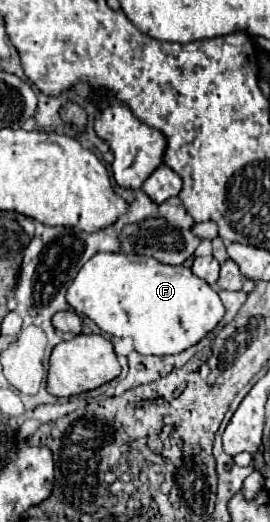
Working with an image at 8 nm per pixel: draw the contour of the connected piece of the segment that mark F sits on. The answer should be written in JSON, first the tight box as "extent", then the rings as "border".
{"extent":[66,252,224,356],"border":[[[98,252],[94,254],[78,272],[74,282],[66,292],[66,302],[76,314],[88,316],[96,322],[96,326],[118,338],[132,338],[136,352],[144,356],[170,356],[180,354],[192,346],[196,346],[208,332],[212,332],[220,320],[224,318],[224,304],[218,292],[192,274],[186,266],[166,266],[154,258],[126,252]]]}

